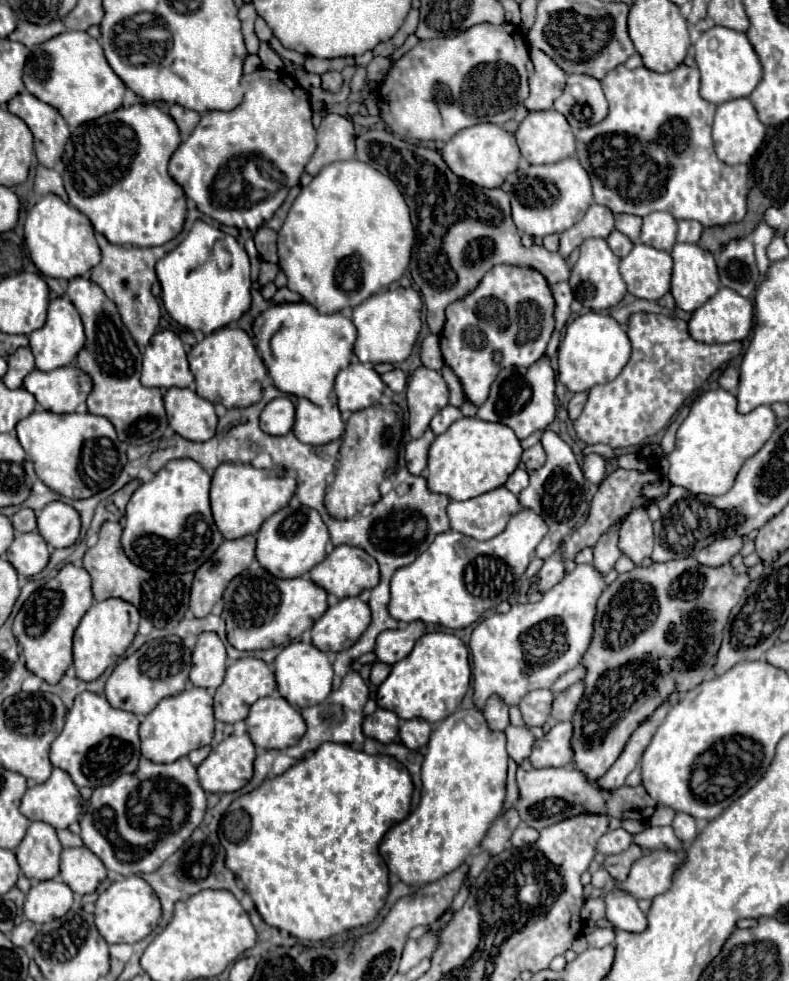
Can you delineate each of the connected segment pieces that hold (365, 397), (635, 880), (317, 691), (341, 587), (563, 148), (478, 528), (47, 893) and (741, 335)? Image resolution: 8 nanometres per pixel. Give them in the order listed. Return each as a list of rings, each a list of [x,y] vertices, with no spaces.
[[[349,364],[335,378],[335,394],[339,410],[363,410],[383,396],[383,380],[381,376],[367,364]]]
[[[653,850],[639,858],[625,882],[615,882],[617,888],[629,892],[635,898],[655,898],[667,892],[673,884],[677,866],[685,860],[685,852],[675,850]]]
[[[291,642],[285,646],[279,656],[275,658],[275,680],[277,680],[277,690],[279,694],[293,706],[307,708],[307,706],[317,706],[325,702],[325,698],[331,692],[331,682],[333,682],[333,666],[327,660],[327,654],[317,650],[313,644],[305,642]]]
[[[335,546],[335,550],[309,572],[309,578],[337,598],[359,596],[365,588],[369,590],[379,584],[379,566],[361,548]]]
[[[557,110],[529,112],[519,124],[515,140],[529,164],[553,164],[575,154],[571,126]]]
[[[505,486],[465,502],[449,502],[447,516],[451,530],[475,540],[489,540],[501,534],[513,514],[521,510],[517,496]]]
[[[43,880],[33,882],[23,904],[23,914],[27,920],[35,924],[45,924],[49,920],[65,916],[71,906],[73,906],[73,892],[65,882]]]
[[[721,288],[689,318],[691,338],[705,344],[727,344],[735,340],[745,340],[751,332],[751,326],[753,326],[753,304],[743,296],[737,296],[737,292],[733,292],[731,288]]]

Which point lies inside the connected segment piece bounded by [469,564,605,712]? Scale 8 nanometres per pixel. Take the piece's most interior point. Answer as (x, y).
(510, 656)

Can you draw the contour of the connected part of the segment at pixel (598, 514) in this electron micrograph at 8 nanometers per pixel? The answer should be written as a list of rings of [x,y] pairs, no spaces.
[[[649,464],[647,470],[623,470],[617,468],[615,472],[611,472],[607,478],[603,478],[603,482],[599,484],[599,490],[595,492],[593,500],[591,500],[591,510],[589,516],[585,520],[585,524],[581,528],[575,528],[571,532],[571,536],[563,542],[561,548],[561,558],[563,560],[573,560],[575,554],[583,548],[593,548],[597,544],[597,540],[611,528],[615,528],[621,518],[625,518],[629,512],[639,510],[639,508],[647,508],[649,504],[661,500],[667,496],[669,492],[669,480],[653,466]]]

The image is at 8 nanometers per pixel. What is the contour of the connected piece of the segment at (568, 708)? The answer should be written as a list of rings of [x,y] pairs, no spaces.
[[[575,682],[573,686],[569,686],[565,692],[561,692],[559,696],[555,696],[553,700],[553,708],[551,708],[551,718],[555,722],[561,720],[571,720],[579,700],[583,696],[583,682]]]

